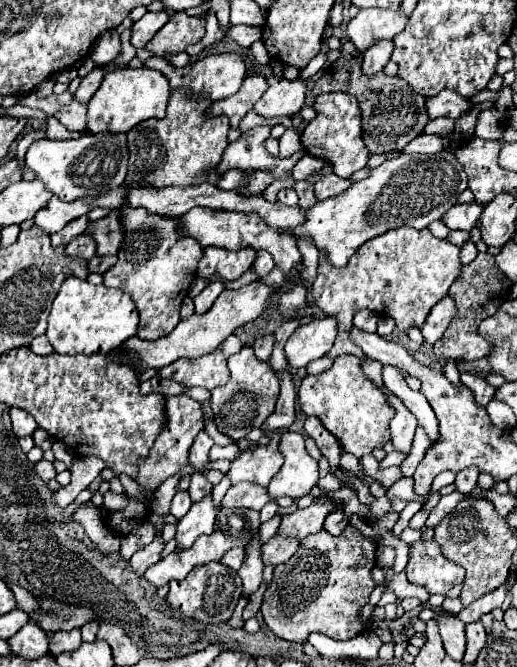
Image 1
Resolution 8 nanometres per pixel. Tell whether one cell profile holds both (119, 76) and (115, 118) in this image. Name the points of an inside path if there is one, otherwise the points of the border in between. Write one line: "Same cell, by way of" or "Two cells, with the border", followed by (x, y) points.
Same cell, by way of (118, 98)

